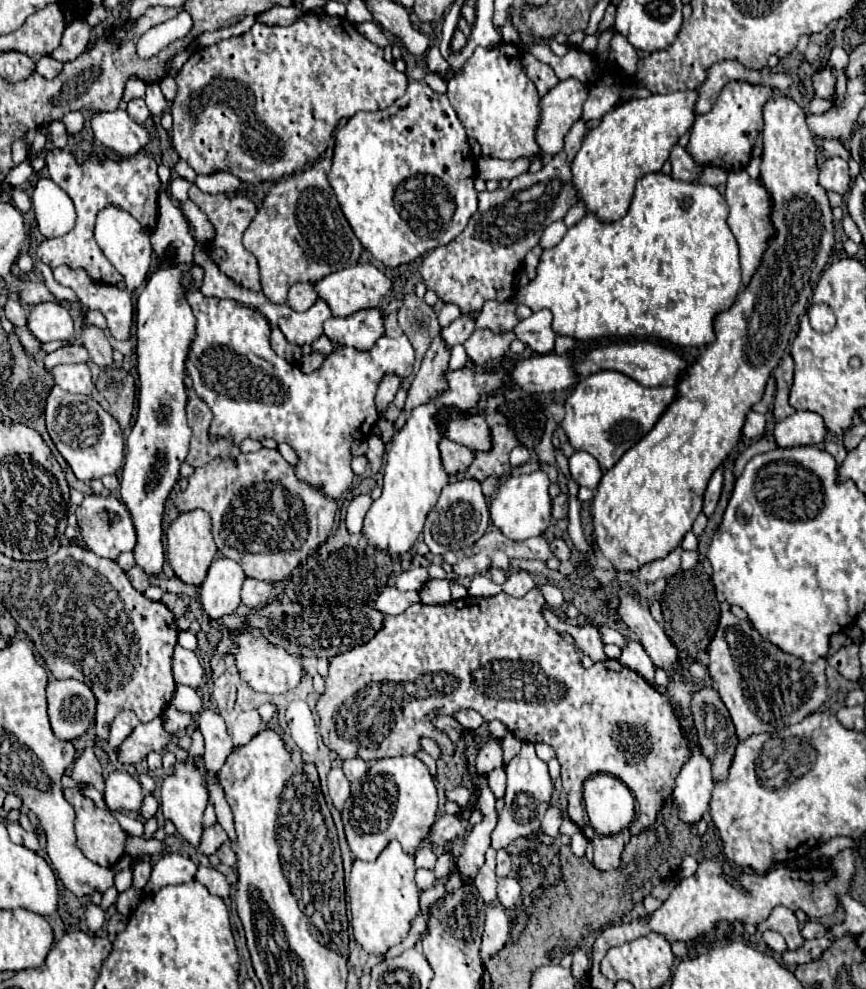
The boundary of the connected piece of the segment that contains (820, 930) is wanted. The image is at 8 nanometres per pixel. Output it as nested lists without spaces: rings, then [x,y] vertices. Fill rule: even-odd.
[[[807,920],[807,922],[803,924],[803,930],[801,930],[801,934],[803,934],[805,940],[821,938],[825,932],[827,932],[827,928],[825,928],[821,922],[817,922],[817,920]]]

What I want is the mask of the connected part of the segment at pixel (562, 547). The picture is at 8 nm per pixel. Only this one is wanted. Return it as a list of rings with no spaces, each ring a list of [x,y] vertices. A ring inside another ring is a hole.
[[[557,538],[555,542],[551,542],[551,552],[559,558],[559,562],[567,562],[571,558],[571,550],[567,548],[567,544],[561,538]]]

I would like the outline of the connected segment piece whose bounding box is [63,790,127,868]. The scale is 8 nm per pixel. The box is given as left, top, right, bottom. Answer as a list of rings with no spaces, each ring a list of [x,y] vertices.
[[[65,790],[63,792],[65,798],[73,804],[75,808],[75,834],[77,834],[77,846],[81,848],[81,852],[91,860],[97,862],[99,866],[113,866],[121,856],[123,856],[123,846],[125,846],[125,830],[119,826],[117,818],[113,814],[109,814],[107,810],[99,810],[93,800],[81,796],[77,790]]]

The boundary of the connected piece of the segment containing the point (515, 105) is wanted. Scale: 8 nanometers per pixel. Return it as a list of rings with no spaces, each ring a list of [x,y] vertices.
[[[501,42],[499,48],[477,48],[469,62],[465,64],[463,72],[449,80],[447,98],[451,106],[455,108],[459,120],[463,122],[467,136],[475,138],[481,144],[481,154],[501,160],[517,160],[517,158],[533,158],[539,154],[537,146],[537,122],[541,122],[541,106],[539,106],[539,94],[533,86],[533,82],[525,76],[521,66],[521,50],[513,46],[511,42]]]

